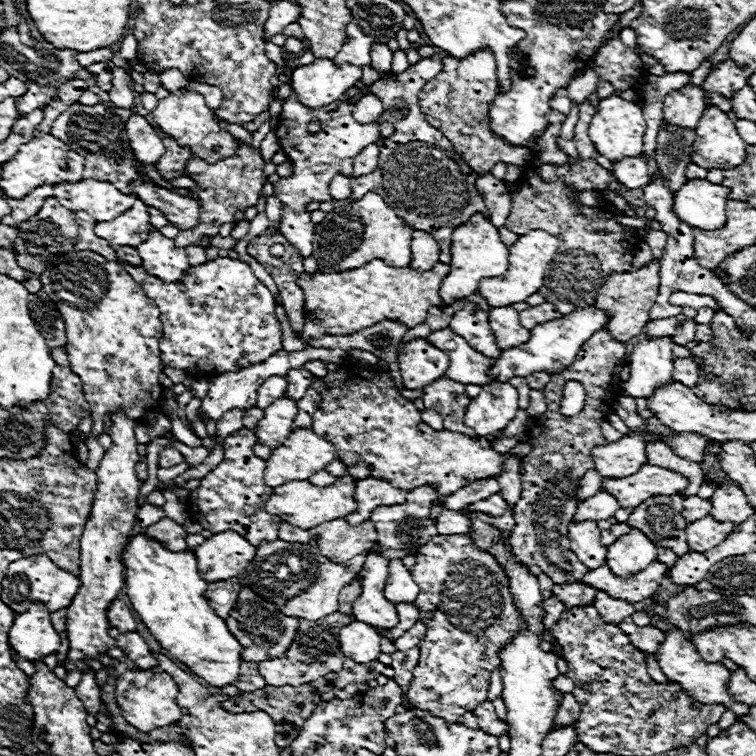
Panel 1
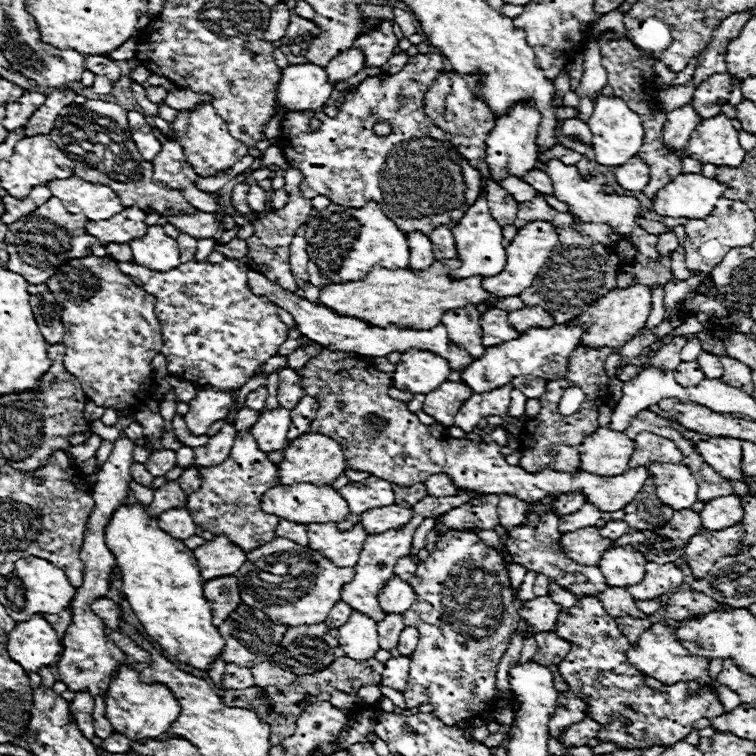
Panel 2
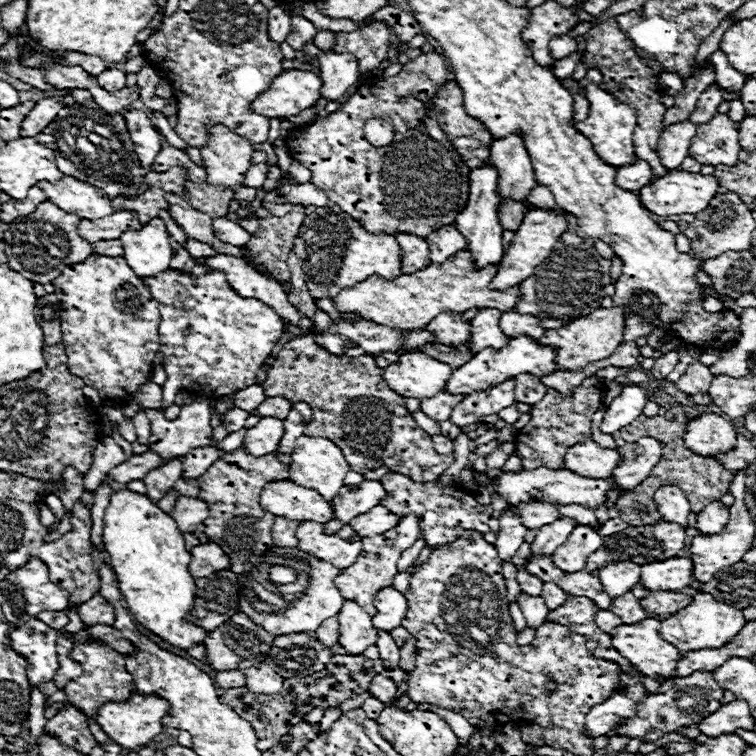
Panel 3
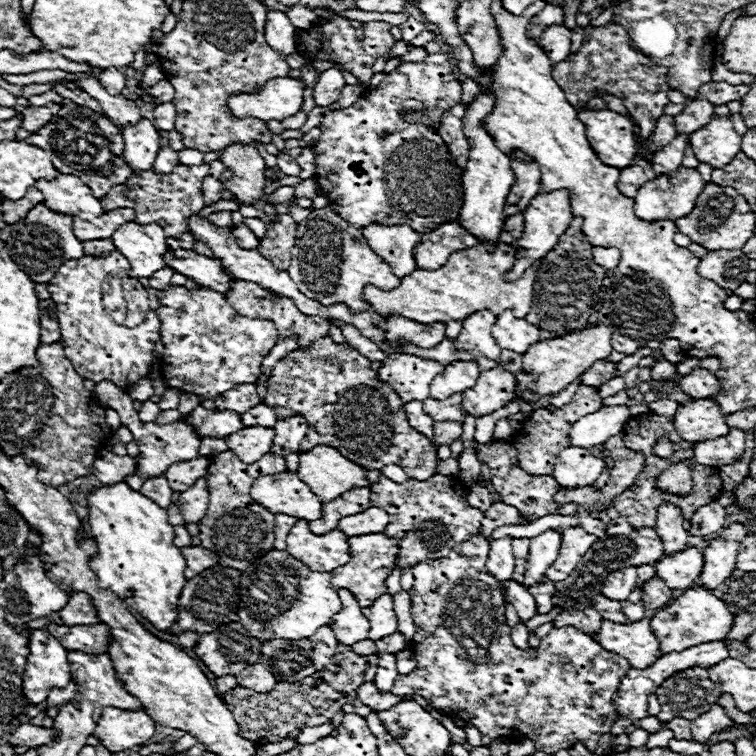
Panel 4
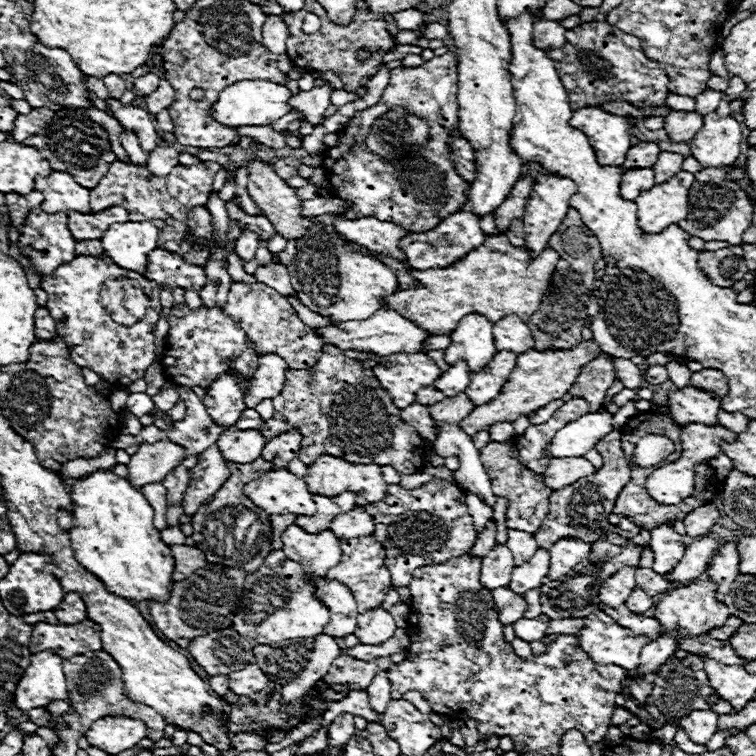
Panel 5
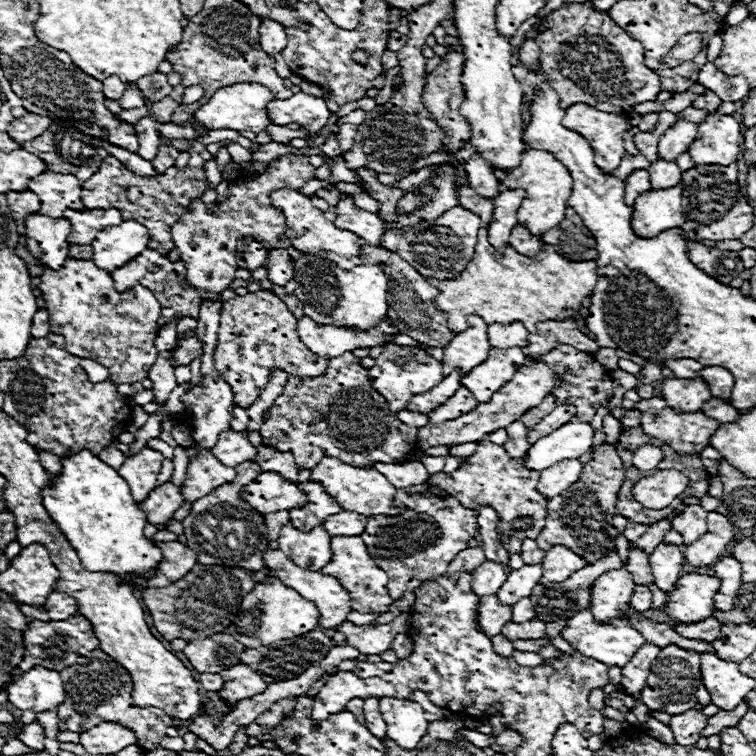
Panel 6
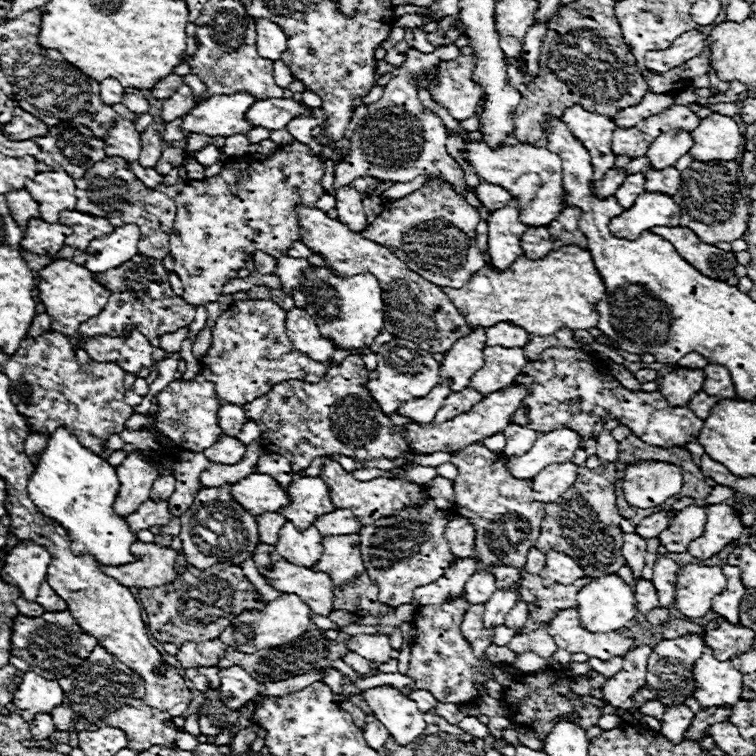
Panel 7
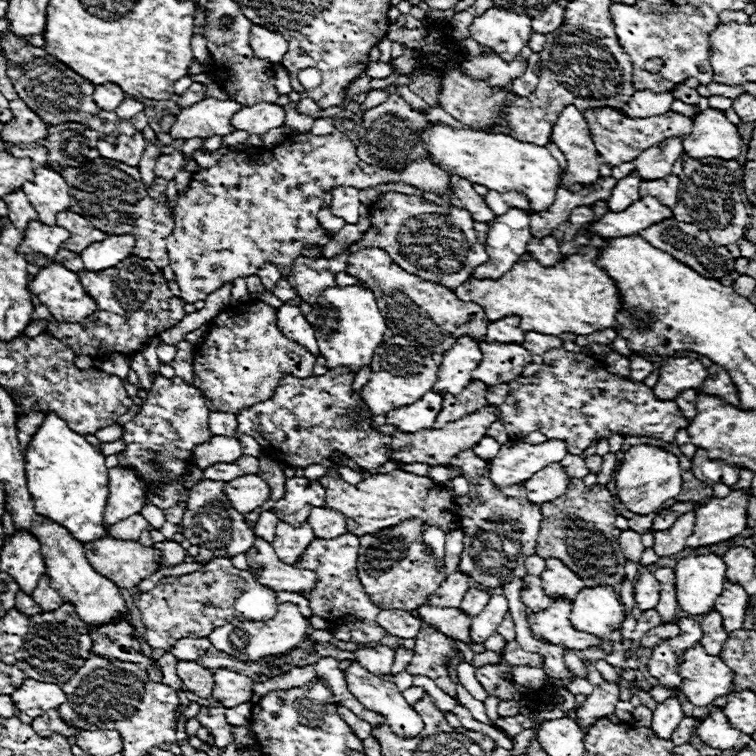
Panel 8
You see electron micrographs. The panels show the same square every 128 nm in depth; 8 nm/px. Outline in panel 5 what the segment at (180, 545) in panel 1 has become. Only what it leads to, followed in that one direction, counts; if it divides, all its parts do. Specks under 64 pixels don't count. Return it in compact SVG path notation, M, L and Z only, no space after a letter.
M210 446L200 456L192 472L192 484L188 484L188 492L184 492L182 508L188 516L192 516L202 502L208 500L216 490L222 488L222 484L228 480L230 471L226 466L219 448Z

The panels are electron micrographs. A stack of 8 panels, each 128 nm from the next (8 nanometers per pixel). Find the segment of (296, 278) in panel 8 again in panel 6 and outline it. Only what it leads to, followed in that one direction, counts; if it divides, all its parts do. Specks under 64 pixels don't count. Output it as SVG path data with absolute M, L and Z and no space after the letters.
M282 248L270 250L270 252L268 252L266 270L268 270L268 280L270 280L272 284L276 284L276 286L286 286L288 280L294 278L294 262L290 260L288 250L282 250Z

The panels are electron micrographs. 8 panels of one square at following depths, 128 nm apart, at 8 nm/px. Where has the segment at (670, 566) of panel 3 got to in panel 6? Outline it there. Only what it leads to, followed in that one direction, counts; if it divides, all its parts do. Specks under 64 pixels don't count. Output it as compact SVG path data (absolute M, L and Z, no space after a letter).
M708 512L708 532L684 548L684 558L692 566L710 566L716 562L724 548L734 540L736 526L720 512Z

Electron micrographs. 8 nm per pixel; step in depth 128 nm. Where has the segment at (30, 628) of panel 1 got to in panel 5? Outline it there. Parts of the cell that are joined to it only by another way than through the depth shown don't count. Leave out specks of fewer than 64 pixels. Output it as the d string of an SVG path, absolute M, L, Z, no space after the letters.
M38 652L30 656L30 666L24 670L16 692L14 706L18 710L46 708L52 700L64 700L68 696L66 676L62 670L62 658L54 652Z

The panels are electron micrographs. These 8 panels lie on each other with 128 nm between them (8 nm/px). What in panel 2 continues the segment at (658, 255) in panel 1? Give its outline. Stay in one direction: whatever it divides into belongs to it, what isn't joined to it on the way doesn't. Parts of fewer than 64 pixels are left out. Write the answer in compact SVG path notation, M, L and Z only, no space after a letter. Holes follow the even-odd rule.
M660 234L660 240L658 240L660 252L674 252L678 246L680 246L680 240L676 234ZM655 286L652 290L652 310L647 318L645 329L651 329L664 320L665 309L663 306L664 290L661 286Z

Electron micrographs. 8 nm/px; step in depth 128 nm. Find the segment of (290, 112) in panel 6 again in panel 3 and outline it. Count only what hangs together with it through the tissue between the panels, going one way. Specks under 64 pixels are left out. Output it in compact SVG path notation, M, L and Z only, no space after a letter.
M308 42L302 50L304 53L318 56L320 60L320 78L322 78L322 92L320 96L328 102L338 100L346 94L346 90L358 84L358 62L350 54L334 54L334 52L320 52L314 42Z

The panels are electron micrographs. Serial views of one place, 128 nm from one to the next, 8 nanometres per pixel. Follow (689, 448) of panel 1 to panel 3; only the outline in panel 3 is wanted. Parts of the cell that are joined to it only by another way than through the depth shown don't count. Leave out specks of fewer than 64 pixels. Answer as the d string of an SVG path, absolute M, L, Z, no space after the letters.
M650 436L640 438L638 442L632 444L626 442L624 448L620 448L620 464L618 470L614 472L616 484L620 488L632 490L644 478L648 478L660 456L662 456L662 446L658 440L652 440Z

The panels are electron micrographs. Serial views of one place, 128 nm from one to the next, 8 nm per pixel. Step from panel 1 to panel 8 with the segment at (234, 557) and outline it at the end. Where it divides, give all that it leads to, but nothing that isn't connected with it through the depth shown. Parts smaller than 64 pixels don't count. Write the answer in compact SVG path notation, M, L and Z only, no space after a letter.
M104 538L88 542L84 548L92 568L108 576L118 588L132 588L158 568L160 552L132 540Z

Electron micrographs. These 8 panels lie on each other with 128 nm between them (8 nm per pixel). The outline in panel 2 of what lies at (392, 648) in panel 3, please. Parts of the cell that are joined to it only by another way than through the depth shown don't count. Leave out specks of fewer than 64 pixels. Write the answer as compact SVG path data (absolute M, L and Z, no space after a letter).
M386 616L382 622L378 622L378 632L380 632L380 648L382 650L392 650L398 646L398 636L404 630L402 616Z

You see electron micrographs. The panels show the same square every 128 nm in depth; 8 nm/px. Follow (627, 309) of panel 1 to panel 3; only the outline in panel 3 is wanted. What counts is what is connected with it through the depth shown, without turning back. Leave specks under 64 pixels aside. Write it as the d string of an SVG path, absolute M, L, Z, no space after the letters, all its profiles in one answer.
M596 308L592 314L574 320L558 330L546 330L538 344L556 348L556 366L562 372L576 372L590 362L612 356L624 334L624 314L622 308Z

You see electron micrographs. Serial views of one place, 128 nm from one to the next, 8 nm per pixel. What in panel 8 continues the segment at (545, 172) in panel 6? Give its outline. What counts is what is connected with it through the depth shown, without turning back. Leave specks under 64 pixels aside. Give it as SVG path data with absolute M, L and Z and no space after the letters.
M434 122L434 124L430 124L430 128L424 128L424 132L422 132L420 136L422 136L422 140L424 140L424 148L428 148L430 160L432 160L434 164L440 164L446 172L456 172L456 176L464 176L466 180L470 180L470 182L474 182L474 184L486 186L488 190L496 190L496 192L520 192L520 194L528 196L530 206L532 206L532 210L530 210L528 214L532 214L532 212L542 212L542 210L546 210L546 208L554 202L554 194L556 194L556 188L558 188L558 184L560 184L560 172L562 172L562 170L560 170L560 164L556 162L556 158L554 158L544 146L536 146L536 144L530 144L530 142L518 142L518 140L514 140L514 138L508 136L508 134L492 134L492 132L480 132L480 130L452 128L452 126L448 126L448 124L444 124L444 122Z

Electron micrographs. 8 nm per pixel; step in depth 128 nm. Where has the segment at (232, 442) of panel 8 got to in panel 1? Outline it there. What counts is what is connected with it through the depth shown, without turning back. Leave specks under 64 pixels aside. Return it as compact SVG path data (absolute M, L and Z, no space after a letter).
M280 398L264 410L264 418L254 428L258 442L268 448L278 448L292 432L292 424L296 418L296 402L288 398Z

